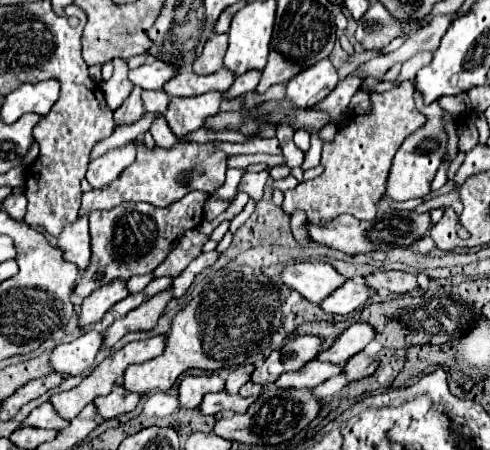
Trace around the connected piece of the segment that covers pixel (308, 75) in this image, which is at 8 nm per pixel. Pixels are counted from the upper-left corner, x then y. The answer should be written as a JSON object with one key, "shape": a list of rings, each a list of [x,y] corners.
{"shape":[[[326,58],[312,68],[302,70],[286,84],[286,100],[296,108],[310,108],[322,102],[338,84],[338,74],[332,62]]]}

